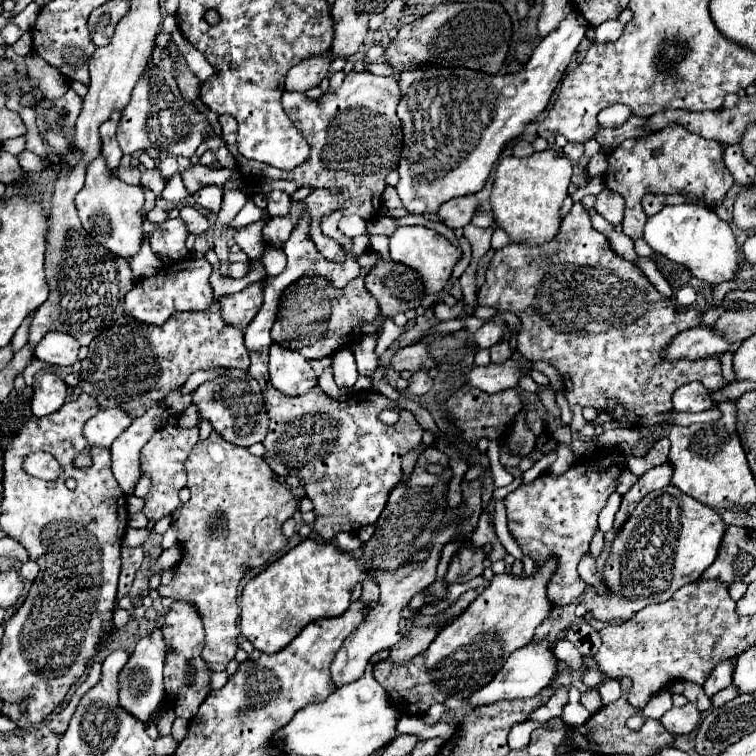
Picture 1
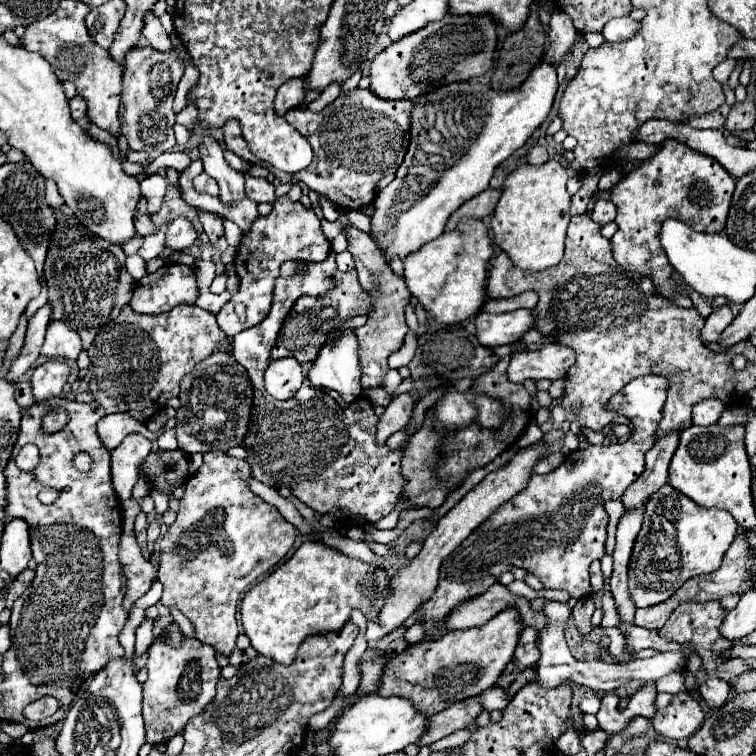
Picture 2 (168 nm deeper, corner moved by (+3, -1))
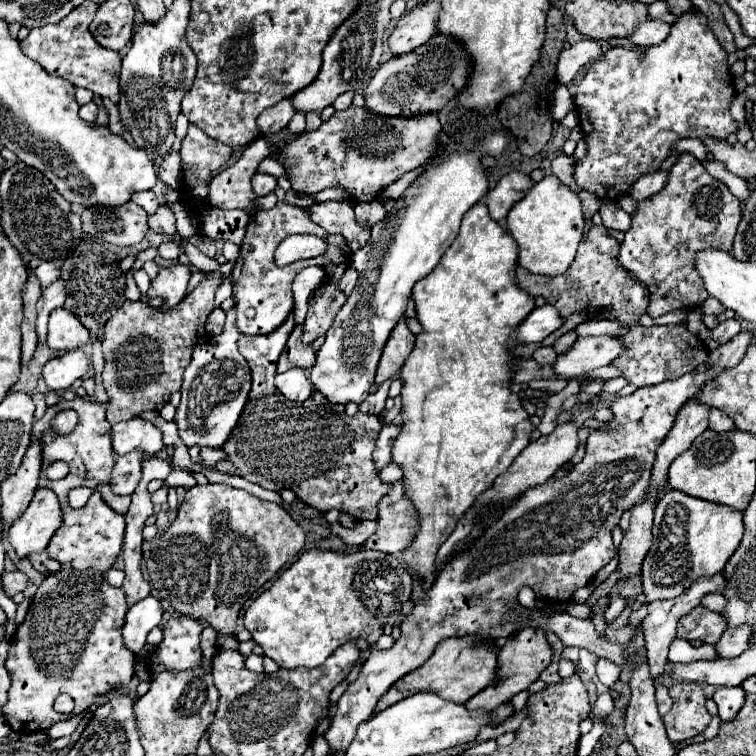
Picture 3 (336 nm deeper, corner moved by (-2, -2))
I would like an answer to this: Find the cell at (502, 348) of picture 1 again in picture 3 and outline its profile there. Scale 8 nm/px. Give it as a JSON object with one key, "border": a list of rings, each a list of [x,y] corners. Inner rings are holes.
{"border":[[[395,482],[391,492],[379,502],[377,532],[371,534],[359,550],[381,550],[381,552],[401,552],[419,530],[411,502],[405,496],[403,482]]]}

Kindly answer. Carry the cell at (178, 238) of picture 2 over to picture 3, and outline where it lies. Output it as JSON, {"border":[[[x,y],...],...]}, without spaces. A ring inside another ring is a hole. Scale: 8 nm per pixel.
{"border":[[[169,240],[169,242],[163,242],[157,250],[159,250],[159,256],[161,258],[171,258],[171,260],[175,260],[175,258],[179,258],[179,242],[177,240]]]}

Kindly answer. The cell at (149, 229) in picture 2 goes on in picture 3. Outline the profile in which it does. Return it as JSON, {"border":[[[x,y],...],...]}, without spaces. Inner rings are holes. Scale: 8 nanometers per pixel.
{"border":[[[135,202],[123,204],[119,208],[83,208],[83,204],[73,204],[83,220],[83,232],[95,236],[103,242],[115,246],[131,246],[143,240],[147,234],[147,212]]]}

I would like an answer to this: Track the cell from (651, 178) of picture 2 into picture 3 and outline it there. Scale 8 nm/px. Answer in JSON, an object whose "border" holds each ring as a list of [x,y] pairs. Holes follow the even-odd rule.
{"border":[[[687,152],[681,154],[669,172],[667,186],[655,196],[637,204],[637,212],[633,214],[633,224],[625,232],[625,240],[621,242],[621,252],[619,252],[619,262],[639,280],[647,282],[651,294],[647,314],[651,318],[659,318],[671,310],[691,310],[691,306],[701,306],[709,298],[707,290],[703,288],[699,272],[695,272],[695,252],[701,252],[703,248],[719,248],[731,252],[739,220],[741,220],[741,206],[739,200],[729,192],[729,188],[723,182],[715,180],[693,154]]]}

